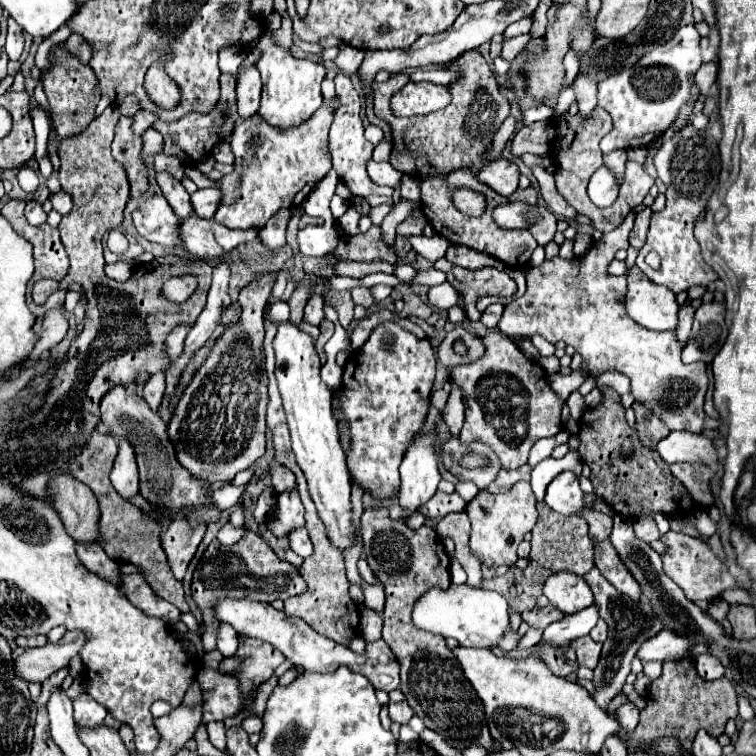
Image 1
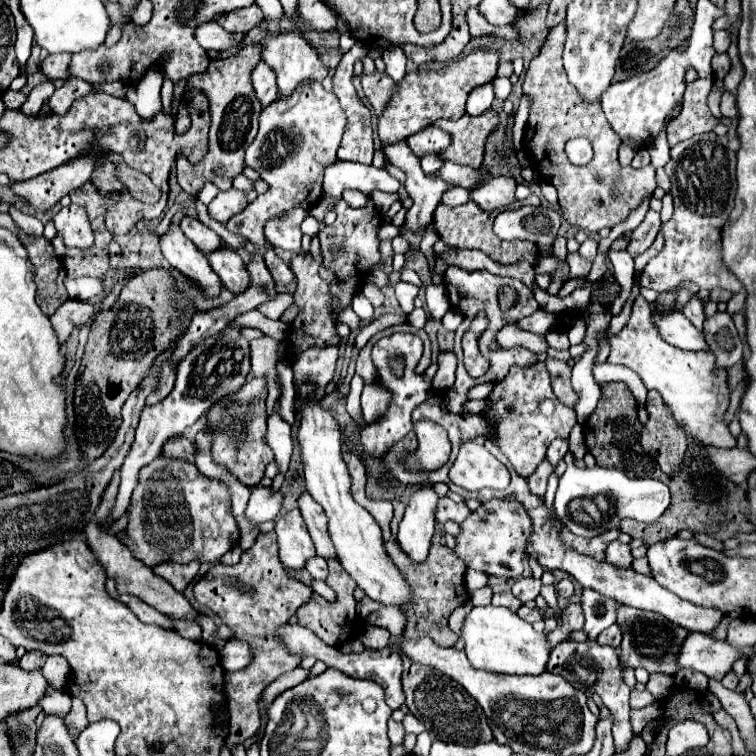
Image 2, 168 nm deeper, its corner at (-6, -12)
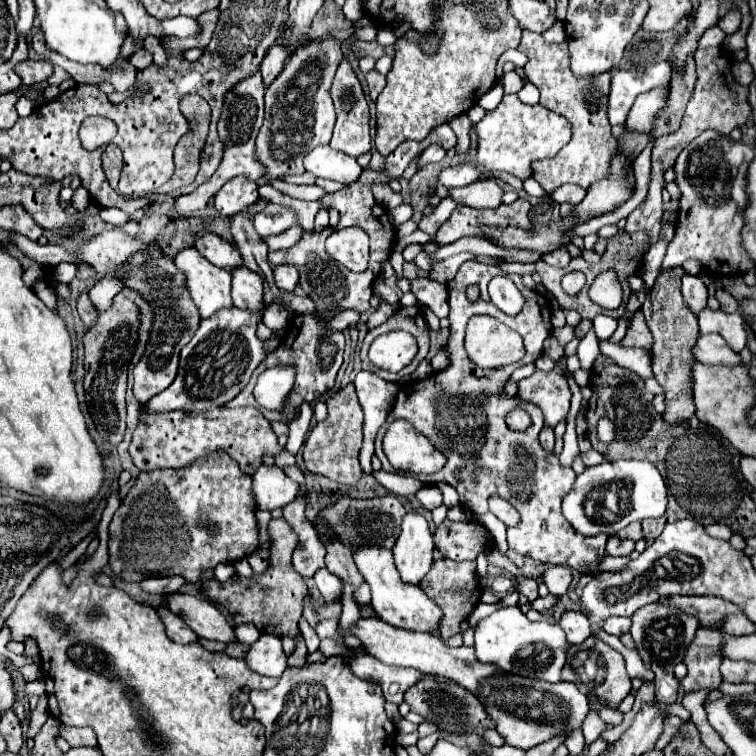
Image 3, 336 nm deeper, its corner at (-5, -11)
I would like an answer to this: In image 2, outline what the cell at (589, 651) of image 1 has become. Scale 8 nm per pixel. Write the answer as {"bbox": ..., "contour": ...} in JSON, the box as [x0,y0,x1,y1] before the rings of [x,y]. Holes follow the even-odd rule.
{"bbox":[547,640,633,752],"contour":[[[587,640],[581,644],[579,642],[561,642],[553,648],[547,670],[563,676],[567,682],[575,684],[583,692],[597,694],[601,704],[607,706],[613,716],[613,738],[615,738],[617,752],[627,750],[627,744],[633,738],[633,730],[631,730],[631,722],[629,722],[629,692],[631,690],[623,682],[619,656],[617,656],[615,648],[601,646],[601,644],[597,644],[597,640]]]}

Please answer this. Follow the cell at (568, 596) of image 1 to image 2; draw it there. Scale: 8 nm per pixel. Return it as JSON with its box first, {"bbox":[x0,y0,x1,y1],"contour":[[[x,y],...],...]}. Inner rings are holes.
{"bbox":[548,604,585,646],"contour":[[[569,604],[561,614],[561,624],[548,635],[548,642],[551,642],[551,646],[555,646],[559,642],[569,640],[573,632],[583,628],[583,620],[585,618],[583,618],[581,604]]]}

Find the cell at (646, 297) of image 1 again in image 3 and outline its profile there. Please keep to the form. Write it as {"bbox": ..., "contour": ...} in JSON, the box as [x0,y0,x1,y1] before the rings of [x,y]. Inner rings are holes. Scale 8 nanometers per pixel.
{"bbox":[694,335,740,365],"contour":[[[698,335],[698,343],[694,345],[694,357],[706,365],[740,365],[740,355],[730,351],[726,341],[720,335]]]}

